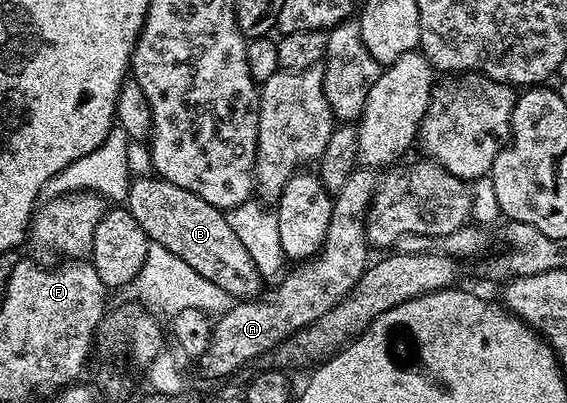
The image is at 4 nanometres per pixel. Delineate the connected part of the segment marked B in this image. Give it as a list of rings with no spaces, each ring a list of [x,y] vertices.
[[[150,175],[134,177],[130,181],[125,206],[152,243],[170,250],[197,274],[219,286],[230,299],[252,300],[262,295],[264,277],[231,229],[222,209],[211,206],[181,186]]]

